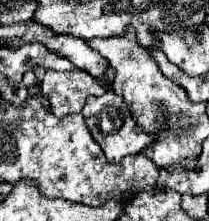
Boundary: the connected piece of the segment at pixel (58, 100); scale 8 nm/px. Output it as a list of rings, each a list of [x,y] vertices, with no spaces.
[[[111,67],[105,69],[103,79],[91,77],[85,71],[53,71],[49,69],[41,81],[41,87],[45,95],[51,101],[51,111],[59,119],[65,115],[75,115],[81,113],[81,107],[85,105],[85,99],[89,95],[103,95],[111,83],[113,83],[115,71]]]

